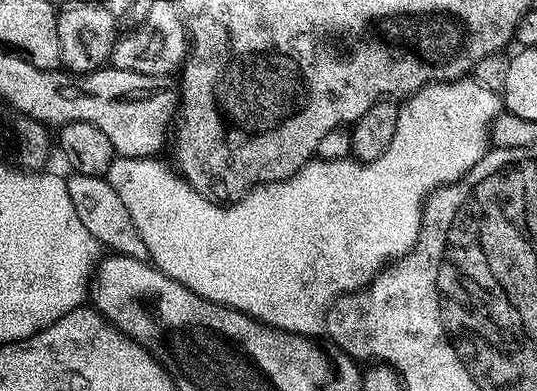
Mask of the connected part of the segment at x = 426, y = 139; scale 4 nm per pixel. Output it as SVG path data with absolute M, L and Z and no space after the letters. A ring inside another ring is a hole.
M431 82L400 103L400 107L409 110L409 118L413 118L413 122L417 122L417 126L409 126L409 122L405 122L405 126L395 124L395 136L391 136L391 144L387 144L387 152L383 152L383 156L379 156L379 160L359 162L349 156L329 161L310 160L301 169L295 171L290 178L285 178L282 182L266 182L252 187L244 198L238 198L236 202L218 204L211 198L205 198L195 187L190 186L172 165L170 165L171 167L164 166L163 163L157 162L161 160L156 157L114 157L107 177L111 188L115 188L115 192L119 192L127 212L131 212L131 220L135 220L135 228L139 228L139 236L143 236L143 244L147 244L149 262L167 276L171 276L171 280L191 288L191 292L195 292L215 304L230 306L239 312L258 318L268 326L275 326L292 334L317 336L320 335L319 332L324 326L326 329L329 309L336 298L343 294L352 294L353 291L368 286L381 273L386 263L405 254L417 242L417 236L421 231L421 208L430 192L444 183L454 182L456 178L463 177L486 152L487 145L490 143L489 128L503 110L502 95L496 90L489 94L489 106L485 106L485 102L481 102L481 94L477 94L477 98L473 98L473 102L465 102L465 98L453 98L453 94L457 94L457 86L445 82L445 90L449 90L449 98L445 98L445 102L441 102L441 98L437 98L437 102L433 102L433 94L437 94L437 90L441 90L441 82ZM437 106L449 106L449 110L445 110L445 114L437 114ZM429 110L433 110L433 126L421 126L421 122L429 122ZM437 118L449 118L449 122L445 122L445 126L441 126L441 122L437 122Z

